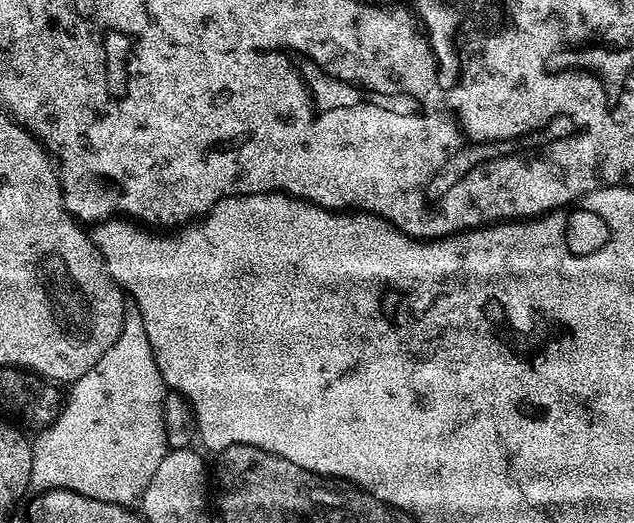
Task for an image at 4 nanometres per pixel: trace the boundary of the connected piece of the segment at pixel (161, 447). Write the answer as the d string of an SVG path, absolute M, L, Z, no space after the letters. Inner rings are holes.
M138 337L138 345L130 345L130 349L108 347L108 351L100 355L98 362L69 386L70 398L65 398L62 412L50 426L39 432L42 434L38 438L33 438L29 486L31 490L67 489L82 493L88 499L100 499L104 503L124 506L129 506L141 498L148 483L152 483L152 475L158 473L160 463L168 452L168 446L164 419L142 421L142 389L134 389L134 385L142 385L142 377L134 377L138 369L130 369L130 373L126 373L126 365L122 365L122 361L142 361L142 373L160 373L148 337ZM138 345L146 345L146 353L142 353Z

